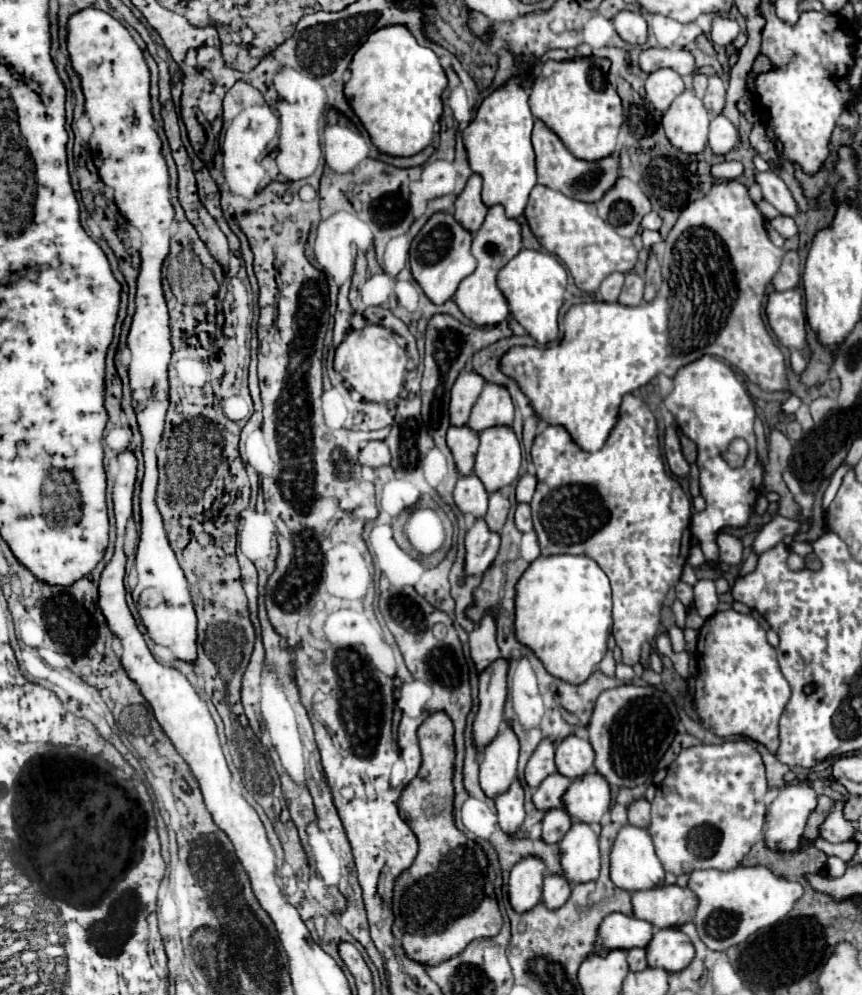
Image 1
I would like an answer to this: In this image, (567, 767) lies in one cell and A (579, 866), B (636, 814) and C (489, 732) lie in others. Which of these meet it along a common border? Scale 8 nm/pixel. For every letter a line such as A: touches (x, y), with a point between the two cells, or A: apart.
A: apart
B: apart
C: apart

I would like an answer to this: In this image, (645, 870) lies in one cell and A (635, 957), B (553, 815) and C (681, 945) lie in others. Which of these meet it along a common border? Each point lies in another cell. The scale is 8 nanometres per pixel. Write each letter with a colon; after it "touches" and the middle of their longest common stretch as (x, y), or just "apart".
A: apart
B: apart
C: apart

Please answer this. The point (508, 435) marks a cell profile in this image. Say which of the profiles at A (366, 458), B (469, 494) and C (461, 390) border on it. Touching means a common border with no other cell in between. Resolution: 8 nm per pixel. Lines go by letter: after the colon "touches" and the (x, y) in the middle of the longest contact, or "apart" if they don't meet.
A: apart
B: touches (481, 481)
C: apart

